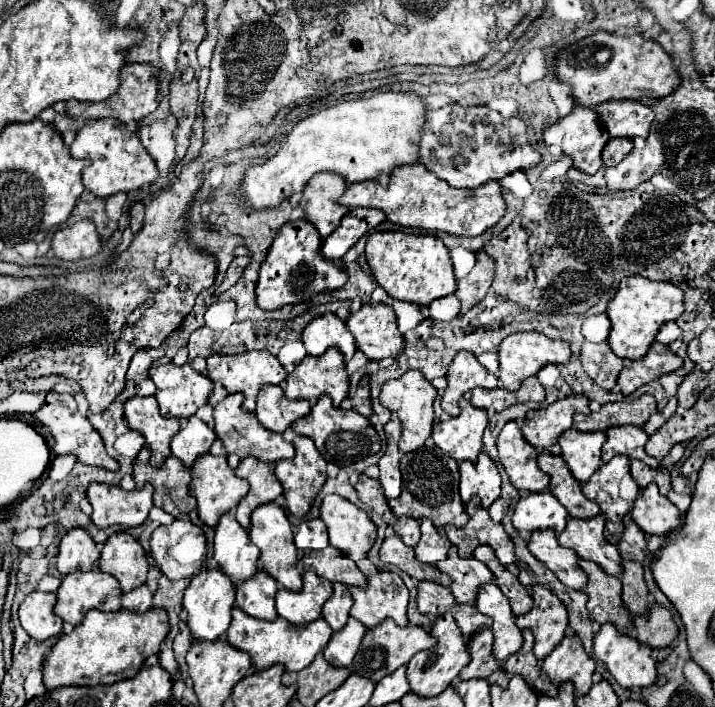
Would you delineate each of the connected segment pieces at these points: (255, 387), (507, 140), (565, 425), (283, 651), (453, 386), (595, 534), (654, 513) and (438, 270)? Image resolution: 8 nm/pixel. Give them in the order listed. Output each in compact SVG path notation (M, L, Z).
M258 350L258 352L246 352L246 354L234 354L234 356L220 356L214 354L208 358L208 378L212 382L220 382L230 394L232 392L242 392L246 396L248 402L248 412L254 412L256 408L256 396L260 386L264 384L280 384L286 380L286 370L284 366L278 362L276 356L272 356L266 350Z
M450 104L438 110L426 110L426 124L422 126L420 136L420 162L428 168L428 172L432 170L438 178L446 180L454 188L476 188L488 180L500 180L514 170L524 170L538 164L540 154L532 150L526 134L526 122L522 118L502 118L498 112L486 106Z
M582 394L568 396L564 400L556 400L538 410L530 410L522 424L524 438L538 450L548 450L552 454L560 454L558 438L562 432L572 428L572 416L576 412L588 414L588 398Z
M234 608L232 624L230 624L226 636L228 636L230 646L244 650L252 656L252 672L268 670L274 664L282 664L288 672L294 672L294 670L302 670L308 664L312 664L316 654L326 648L328 640L332 638L332 628L322 618L314 620L310 626L290 626L280 616L272 622L268 622L268 620L252 618L246 612L242 612L240 608Z
M460 350L450 368L448 368L448 388L442 396L442 410L448 412L450 416L458 416L460 408L458 408L458 400L472 388L480 386L480 388L496 388L496 376L490 374L472 352Z
M604 516L590 520L570 518L566 530L558 536L560 546L572 548L580 558L596 562L606 574L622 574L622 556L614 544L604 538Z
M656 484L640 492L630 516L646 534L668 534L680 526L678 508L658 492Z
M400 230L374 232L366 242L366 260L376 282L396 300L428 306L432 300L454 294L456 290L448 248L434 234L406 234Z

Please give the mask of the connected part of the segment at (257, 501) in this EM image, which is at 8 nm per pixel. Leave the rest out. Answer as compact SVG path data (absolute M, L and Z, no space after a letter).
M244 458L240 460L236 474L250 484L250 492L242 498L242 502L236 508L236 520L242 528L250 528L250 516L254 508L272 502L276 496L282 494L282 486L274 476L274 470L270 464L260 462L256 458Z

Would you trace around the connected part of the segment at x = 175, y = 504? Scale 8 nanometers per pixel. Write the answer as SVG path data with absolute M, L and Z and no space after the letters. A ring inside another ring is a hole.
M142 448L134 460L134 480L136 480L136 488L142 488L144 484L152 484L154 486L154 506L162 508L164 512L176 518L196 508L196 500L190 496L190 468L182 466L180 460L176 458L168 458L162 466L154 468L150 466L150 448Z

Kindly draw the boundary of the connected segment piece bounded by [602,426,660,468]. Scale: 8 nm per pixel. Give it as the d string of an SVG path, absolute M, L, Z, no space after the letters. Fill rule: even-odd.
M614 426L606 432L606 442L602 448L602 462L610 462L616 454L624 454L628 458L638 458L650 468L658 468L660 460L648 456L644 446L648 442L648 434L638 426Z

